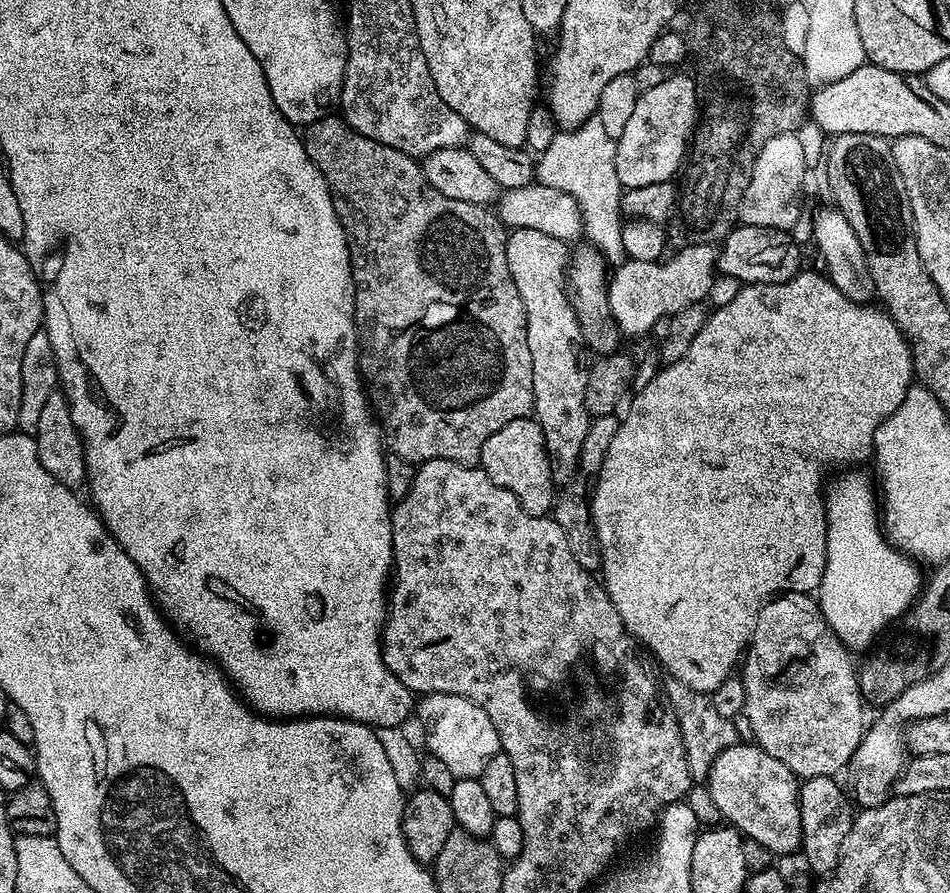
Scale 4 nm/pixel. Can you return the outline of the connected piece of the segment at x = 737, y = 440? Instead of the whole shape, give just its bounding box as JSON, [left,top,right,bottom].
[590,270,914,694]

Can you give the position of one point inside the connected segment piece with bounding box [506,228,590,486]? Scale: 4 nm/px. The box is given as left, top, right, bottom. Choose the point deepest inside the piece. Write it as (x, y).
(539, 264)

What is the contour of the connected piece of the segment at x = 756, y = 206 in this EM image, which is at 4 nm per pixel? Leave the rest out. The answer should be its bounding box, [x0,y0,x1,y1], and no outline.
[738,132,806,231]

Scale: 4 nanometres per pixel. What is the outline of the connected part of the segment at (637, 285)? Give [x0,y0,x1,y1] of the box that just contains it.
[608,244,718,337]

